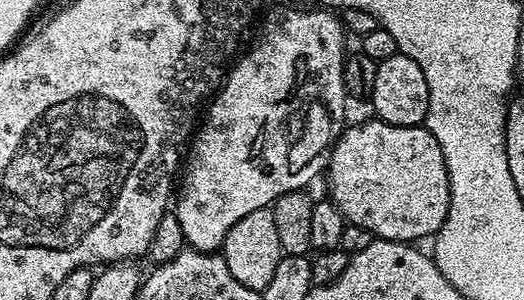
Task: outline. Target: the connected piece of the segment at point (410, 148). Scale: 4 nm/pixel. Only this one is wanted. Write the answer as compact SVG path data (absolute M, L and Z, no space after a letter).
M369 118L365 124L345 127L336 139L336 145L328 159L326 177L332 203L342 210L345 221L370 230L381 240L420 242L423 236L435 237L446 222L450 210L450 178L446 174L446 158L442 158L442 146L423 126L394 126L385 120Z

